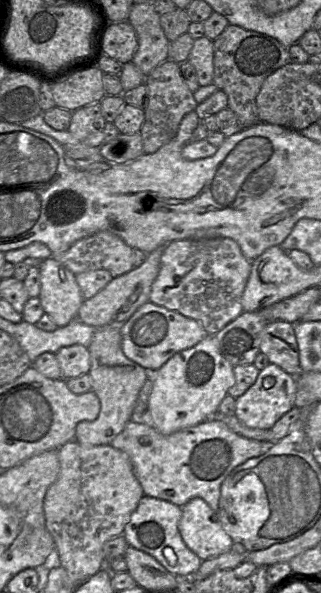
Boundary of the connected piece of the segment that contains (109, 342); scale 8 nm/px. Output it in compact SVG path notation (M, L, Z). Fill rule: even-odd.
M119 324L96 328L88 348L91 356L89 374L92 379L92 391L98 396L101 408L95 420L82 421L77 424L74 440L82 445L107 445L111 444L127 423L133 419L139 392L151 373L124 354Z

